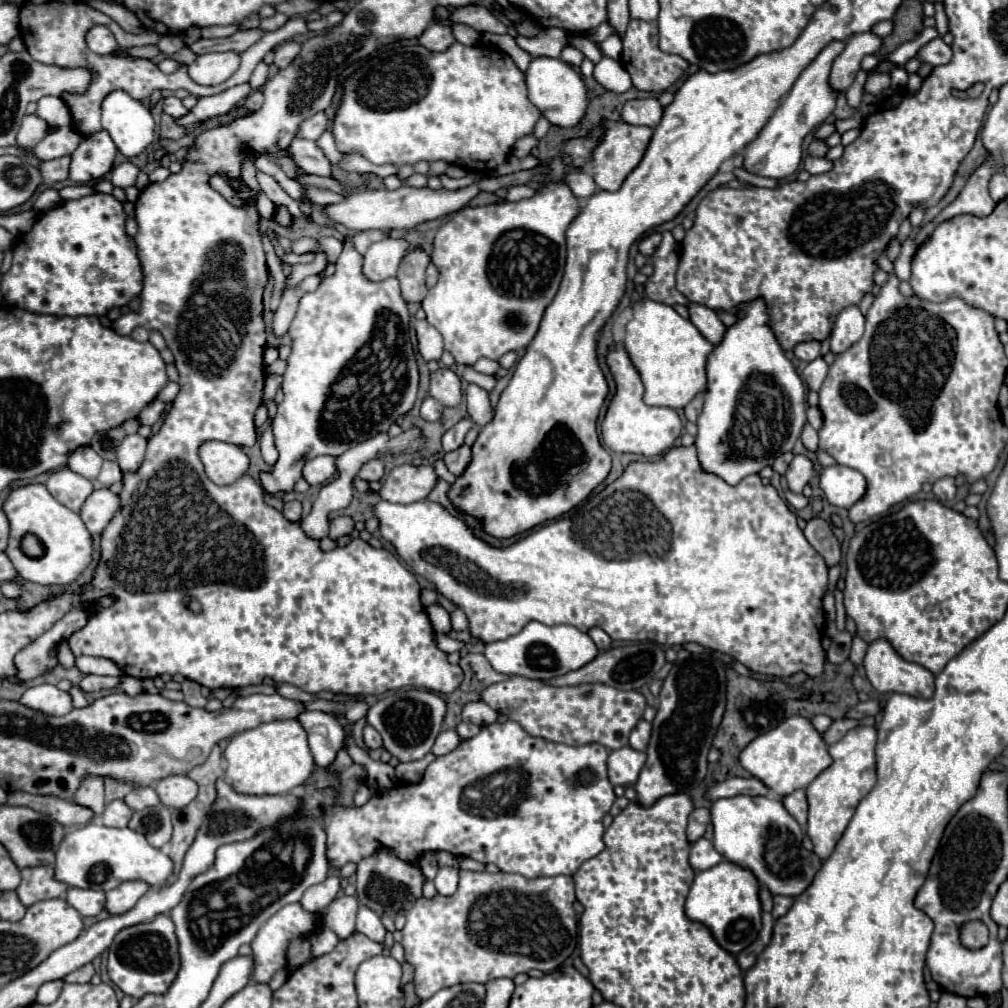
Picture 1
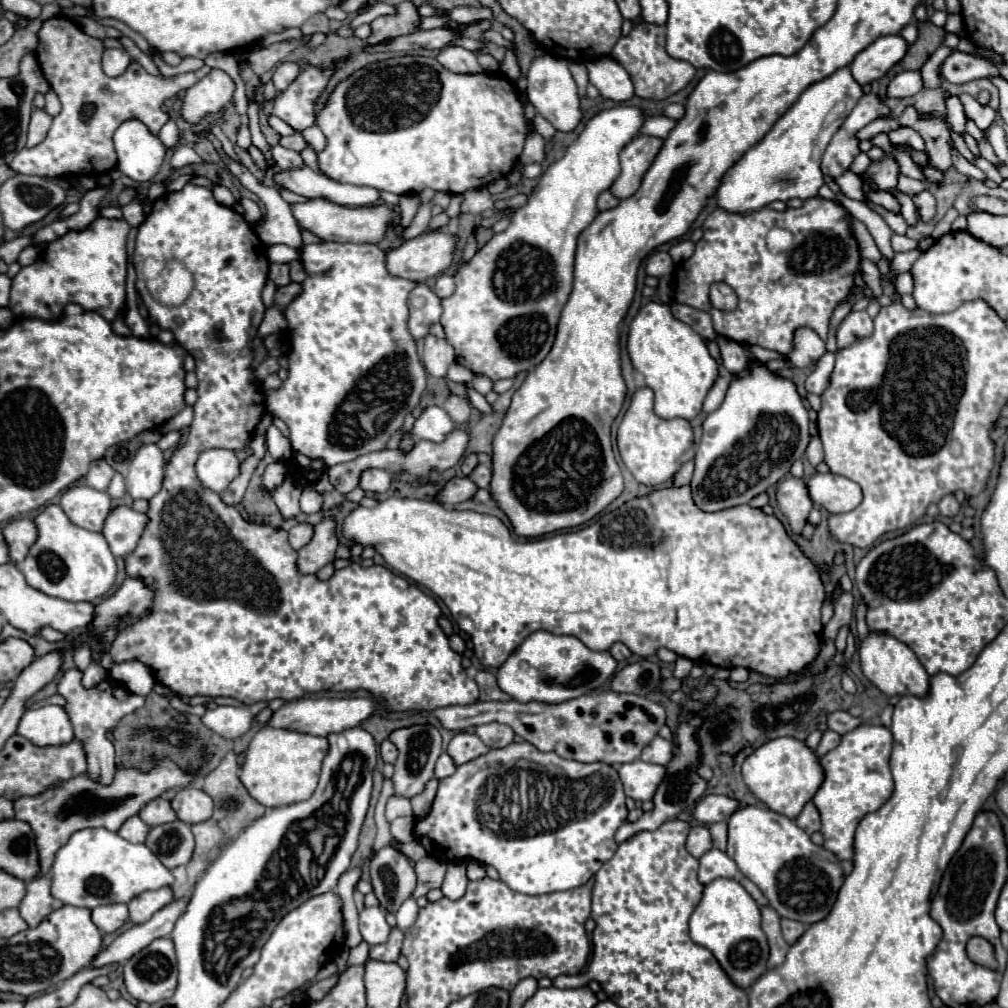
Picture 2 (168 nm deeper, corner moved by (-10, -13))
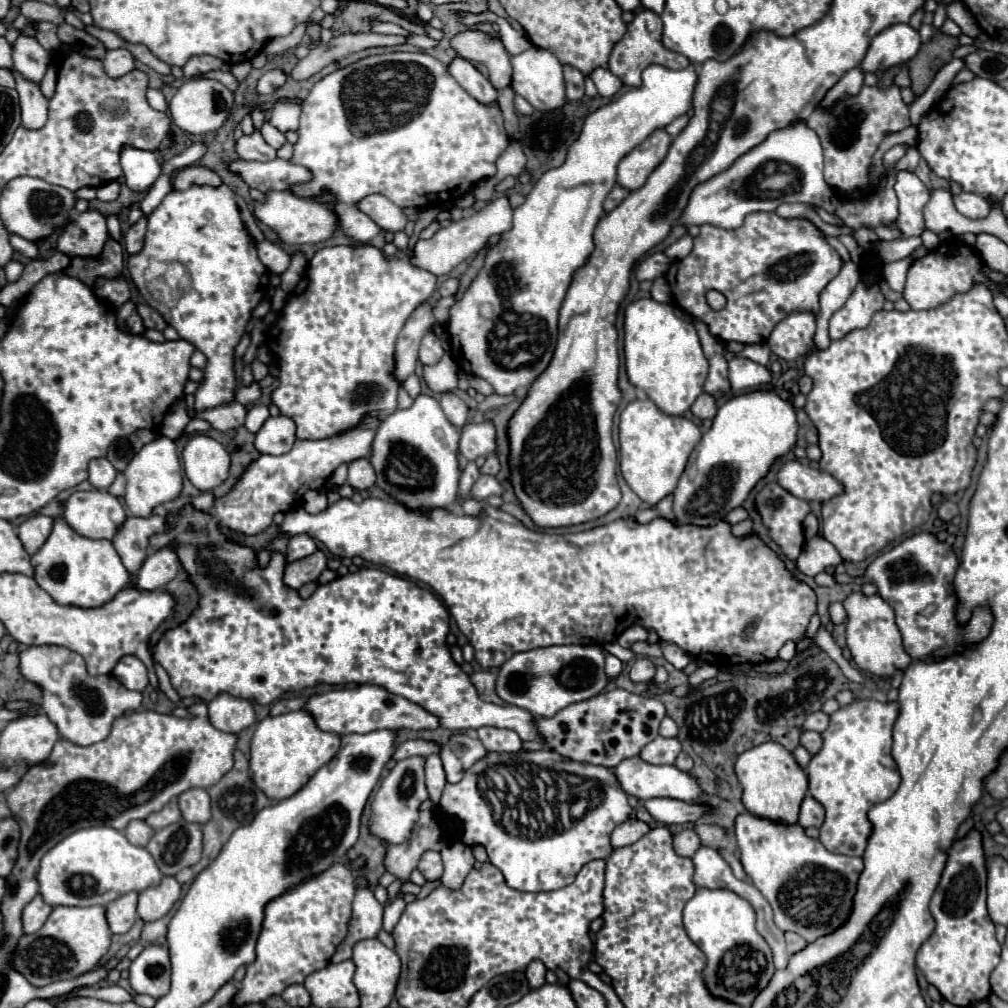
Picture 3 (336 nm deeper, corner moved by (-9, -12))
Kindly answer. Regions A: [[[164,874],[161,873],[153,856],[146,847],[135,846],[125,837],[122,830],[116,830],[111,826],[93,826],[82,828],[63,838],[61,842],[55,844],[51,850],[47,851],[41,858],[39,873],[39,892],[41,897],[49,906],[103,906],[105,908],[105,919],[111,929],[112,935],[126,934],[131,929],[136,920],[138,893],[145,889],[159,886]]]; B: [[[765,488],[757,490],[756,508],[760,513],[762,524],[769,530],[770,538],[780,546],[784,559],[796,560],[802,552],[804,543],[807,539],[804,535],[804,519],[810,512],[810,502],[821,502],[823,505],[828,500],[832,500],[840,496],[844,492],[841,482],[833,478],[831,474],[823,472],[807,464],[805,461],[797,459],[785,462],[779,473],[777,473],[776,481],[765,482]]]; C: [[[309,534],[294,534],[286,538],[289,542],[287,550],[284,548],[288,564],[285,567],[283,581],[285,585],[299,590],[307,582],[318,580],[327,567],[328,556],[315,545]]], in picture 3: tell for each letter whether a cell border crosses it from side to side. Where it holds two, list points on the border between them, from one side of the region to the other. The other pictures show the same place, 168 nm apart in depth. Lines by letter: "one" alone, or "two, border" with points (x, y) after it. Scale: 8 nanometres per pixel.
A: two, border (137, 893), (129, 892), (120, 895), (104, 907)
B: two, border (777, 480), (790, 493), (809, 502)
C: two, border (317, 549), (305, 557), (288, 562)

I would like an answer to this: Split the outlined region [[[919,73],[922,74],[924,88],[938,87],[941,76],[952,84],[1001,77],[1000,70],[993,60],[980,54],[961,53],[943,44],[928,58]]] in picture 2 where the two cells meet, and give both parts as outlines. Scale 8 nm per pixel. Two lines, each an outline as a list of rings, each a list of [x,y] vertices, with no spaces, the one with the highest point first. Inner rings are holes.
[[[942,44],[939,46],[939,49],[936,49],[936,52],[928,58],[922,70],[919,70],[919,73],[922,74],[924,88],[936,88],[940,85],[941,74],[939,69],[941,68],[941,64],[951,53],[954,53],[954,51],[952,47],[946,47],[946,45]]]
[[[955,50],[945,59],[939,72],[947,82],[952,84],[1001,77],[1000,70],[993,60],[982,57],[980,54],[961,53],[959,50]]]

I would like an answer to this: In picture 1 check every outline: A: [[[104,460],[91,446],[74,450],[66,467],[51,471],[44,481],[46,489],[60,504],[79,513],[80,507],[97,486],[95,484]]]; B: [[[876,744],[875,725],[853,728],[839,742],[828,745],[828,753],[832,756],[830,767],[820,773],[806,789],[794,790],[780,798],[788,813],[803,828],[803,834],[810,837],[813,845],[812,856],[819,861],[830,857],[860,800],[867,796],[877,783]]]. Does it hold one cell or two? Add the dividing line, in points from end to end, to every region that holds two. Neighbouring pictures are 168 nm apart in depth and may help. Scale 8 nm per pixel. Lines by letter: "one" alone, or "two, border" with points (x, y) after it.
A: two, border (66, 467), (80, 474), (94, 482)
B: two, border (805, 789), (808, 809), (803, 829)

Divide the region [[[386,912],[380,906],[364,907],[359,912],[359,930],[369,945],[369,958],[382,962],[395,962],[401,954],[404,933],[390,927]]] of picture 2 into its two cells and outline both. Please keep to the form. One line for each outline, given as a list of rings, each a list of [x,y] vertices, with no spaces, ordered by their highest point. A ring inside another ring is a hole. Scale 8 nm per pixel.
[[[380,906],[364,907],[359,912],[359,930],[369,947],[385,943],[391,927],[385,917],[386,912]]]
[[[396,926],[391,928],[385,943],[369,947],[369,958],[382,962],[395,962],[401,954],[404,933]]]

